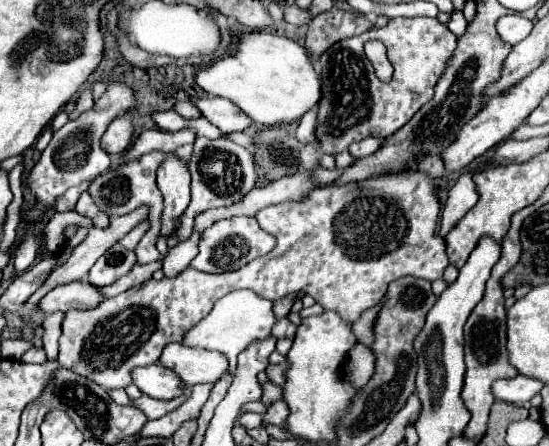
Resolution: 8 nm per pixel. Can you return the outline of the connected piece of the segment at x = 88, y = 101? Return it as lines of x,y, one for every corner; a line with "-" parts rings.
87,84
84,92
76,99
75,109
69,113
69,119
76,119
82,112
90,109
94,104
90,85

